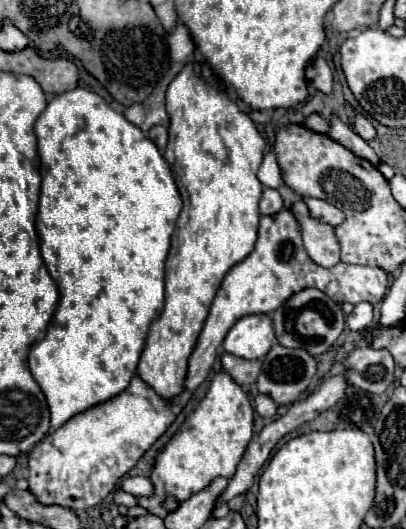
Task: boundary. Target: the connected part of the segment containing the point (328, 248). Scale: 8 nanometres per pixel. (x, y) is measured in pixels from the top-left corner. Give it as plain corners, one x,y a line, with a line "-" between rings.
298,198
290,206
290,212
298,220
308,256
318,266
324,266
324,268
336,266
340,262
340,242
336,238
334,228
330,224
324,224
324,222
312,218
312,214
310,214
310,210
302,198

